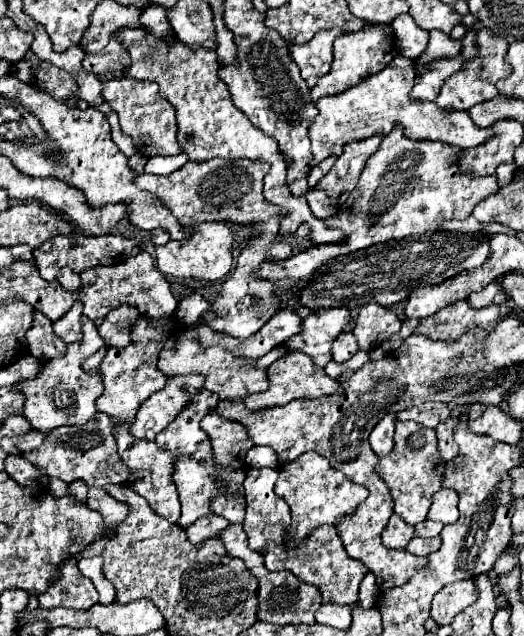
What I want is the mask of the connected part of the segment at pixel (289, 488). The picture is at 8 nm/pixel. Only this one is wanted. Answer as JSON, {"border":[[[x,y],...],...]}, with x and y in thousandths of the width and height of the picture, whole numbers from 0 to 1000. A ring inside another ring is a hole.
{"border":[[[584,711],[557,730],[542,730],[531,736],[534,748],[527,755],[523,774],[546,786],[557,805],[557,824],[550,830],[546,849],[557,855],[569,855],[584,836],[615,827],[615,824],[641,824],[653,811],[664,811],[676,805],[676,799],[695,789],[702,780],[702,770],[695,764],[683,764],[668,758],[653,742],[630,733],[630,726],[603,714],[603,711]]]}

